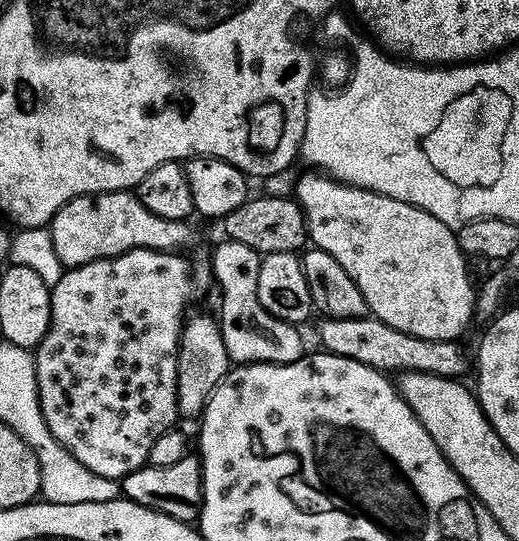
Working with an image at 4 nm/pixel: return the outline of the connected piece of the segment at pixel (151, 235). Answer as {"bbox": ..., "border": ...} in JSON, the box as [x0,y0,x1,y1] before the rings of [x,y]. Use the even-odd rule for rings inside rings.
{"bbox":[49,191,195,269],"border":[[[120,191],[118,193],[86,193],[83,197],[65,203],[65,207],[61,207],[51,220],[49,228],[57,257],[67,269],[75,269],[79,265],[100,261],[106,257],[116,257],[134,249],[182,250],[182,245],[189,244],[195,237],[194,231],[189,226],[187,221],[161,219],[161,215],[153,215],[153,211],[149,211],[140,203],[134,192]]]}

